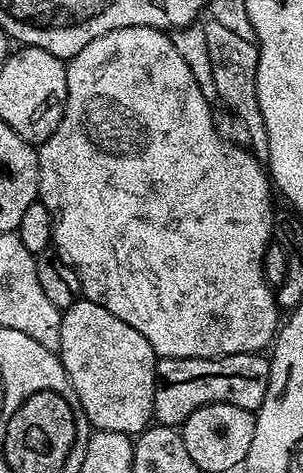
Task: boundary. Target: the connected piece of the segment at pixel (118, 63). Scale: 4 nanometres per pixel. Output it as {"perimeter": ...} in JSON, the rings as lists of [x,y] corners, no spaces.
{"perimeter":[[[130,26],[129,28],[110,30],[105,32],[105,36],[97,36],[97,40],[85,44],[85,48],[81,48],[81,52],[77,52],[77,56],[66,63],[66,68],[67,103],[63,109],[61,124],[57,124],[57,132],[53,132],[53,136],[49,136],[49,140],[42,142],[37,150],[39,156],[39,198],[45,204],[45,208],[49,208],[53,212],[51,215],[53,220],[53,232],[51,233],[53,249],[56,254],[61,256],[61,260],[68,262],[77,272],[83,289],[82,297],[88,298],[90,302],[101,304],[101,308],[113,312],[113,316],[117,316],[117,320],[125,320],[125,324],[129,324],[129,328],[137,328],[137,332],[141,332],[141,336],[145,336],[145,340],[149,340],[153,352],[159,358],[224,358],[230,354],[257,354],[266,351],[275,341],[276,333],[281,325],[281,311],[276,291],[267,285],[263,271],[263,257],[267,251],[267,246],[273,241],[273,205],[271,206],[273,182],[265,169],[264,163],[259,161],[250,149],[219,138],[218,132],[214,130],[211,114],[213,111],[212,103],[207,102],[205,96],[201,94],[201,88],[197,86],[197,82],[189,70],[189,65],[185,64],[185,60],[179,55],[179,50],[170,33],[152,26]]]}

